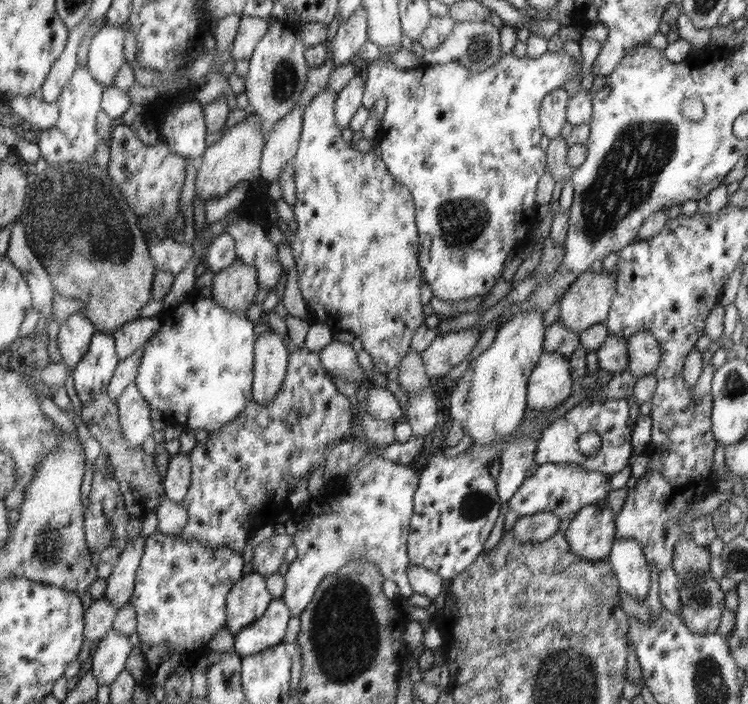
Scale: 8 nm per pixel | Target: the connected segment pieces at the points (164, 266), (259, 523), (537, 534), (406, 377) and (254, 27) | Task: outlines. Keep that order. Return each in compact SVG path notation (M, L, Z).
M168 236L164 239L150 239L150 254L153 254L159 271L172 273L176 276L184 270L184 266L192 260L194 248L191 244L176 242L174 237Z
M305 347L295 348L295 350L290 351L289 373L286 374L286 379L281 386L280 393L276 395L276 398L272 402L267 402L267 404L250 402L248 409L240 417L230 422L225 428L218 429L213 434L209 434L206 442L197 442L196 446L192 448L192 451L186 455L190 462L192 462L192 475L190 475L190 488L184 497L184 501L181 502L181 506L189 514L189 523L182 529L182 533L178 535L180 538L184 538L186 542L200 542L202 546L212 546L213 550L222 548L222 546L225 549L244 550L246 548L246 542L257 530L260 530L266 525L276 525L278 516L294 511L288 502L288 497L294 492L294 488L300 482L304 482L314 470L320 468L320 462L324 460L324 456L329 455L336 446L348 440L350 428L354 424L356 417L355 407L349 398L338 392L336 384L332 382L332 379L333 376L325 370L325 366L322 366L320 354L308 350Z
M542 512L518 518L513 532L522 542L544 542L558 532L559 523L555 513Z
M411 349L397 367L400 369L397 384L406 393L416 393L430 386L420 352Z
M242 16L239 28L231 45L231 57L234 62L237 60L249 59L259 46L260 40L268 33L269 22L260 17Z

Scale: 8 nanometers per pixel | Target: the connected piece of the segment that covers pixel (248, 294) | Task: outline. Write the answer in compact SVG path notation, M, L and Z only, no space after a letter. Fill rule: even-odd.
M237 259L214 275L211 296L226 310L244 314L256 299L258 279L257 267Z

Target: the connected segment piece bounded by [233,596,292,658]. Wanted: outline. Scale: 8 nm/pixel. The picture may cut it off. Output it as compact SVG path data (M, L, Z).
M281 596L273 598L264 616L234 634L233 650L244 658L282 643L291 616L292 611L285 599Z

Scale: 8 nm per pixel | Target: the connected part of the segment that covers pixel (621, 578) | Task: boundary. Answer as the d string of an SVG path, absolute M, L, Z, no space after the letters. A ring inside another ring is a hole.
M615 539L607 558L613 566L621 590L644 601L650 590L650 562L640 542Z

